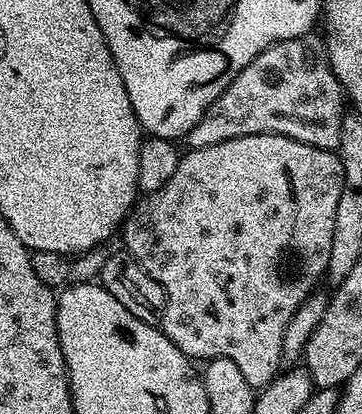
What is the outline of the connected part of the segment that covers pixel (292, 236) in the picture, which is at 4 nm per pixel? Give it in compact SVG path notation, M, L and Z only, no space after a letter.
M255 134L254 136L238 136L234 140L226 140L222 144L210 144L210 148L189 149L181 157L178 168L174 168L174 176L158 188L158 192L143 195L128 212L124 219L122 235L123 249L142 264L142 268L164 289L164 321L162 329L173 344L193 360L211 360L213 358L229 358L238 364L238 372L246 376L246 380L254 388L269 386L281 373L282 336L286 336L286 324L290 324L290 316L298 312L302 300L317 289L316 286L327 275L330 260L330 240L334 240L334 211L338 208L338 196L342 196L342 160L339 153L322 148L314 148L310 144L302 144L293 138L281 134Z

